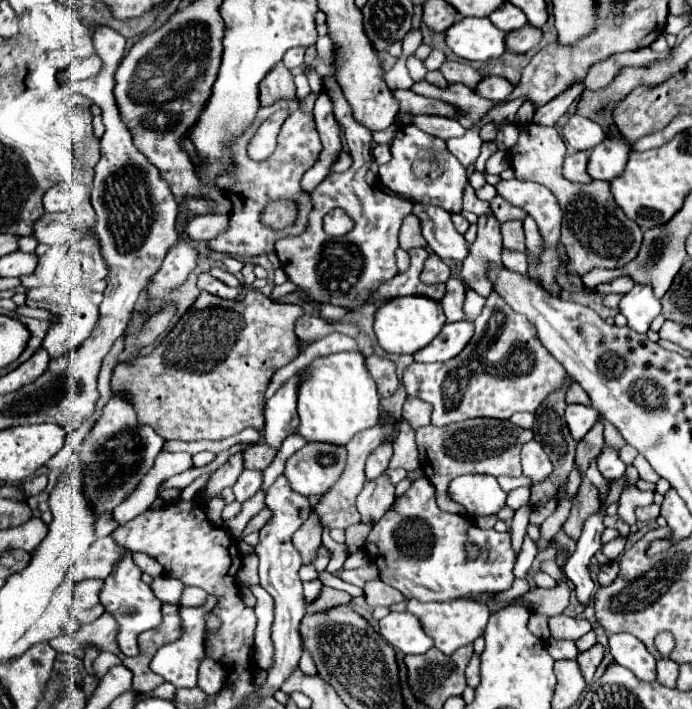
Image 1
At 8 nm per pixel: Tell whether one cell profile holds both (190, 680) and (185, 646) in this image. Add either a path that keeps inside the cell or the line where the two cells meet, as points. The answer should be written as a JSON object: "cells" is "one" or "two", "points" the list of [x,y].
{"cells":"one","points":[[184,664]]}

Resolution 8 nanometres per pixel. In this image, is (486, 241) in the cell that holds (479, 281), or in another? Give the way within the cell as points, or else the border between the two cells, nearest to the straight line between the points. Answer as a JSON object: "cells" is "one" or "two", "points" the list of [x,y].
{"cells":"one","points":[[479,261]]}

